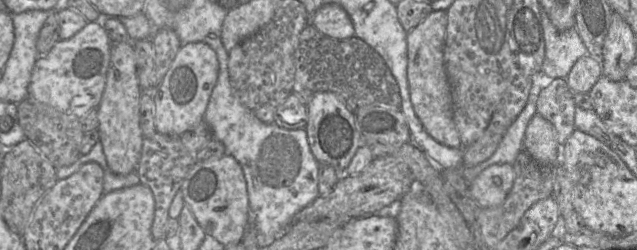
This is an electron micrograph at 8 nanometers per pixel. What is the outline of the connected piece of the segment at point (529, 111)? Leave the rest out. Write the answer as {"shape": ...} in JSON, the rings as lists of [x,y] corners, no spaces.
{"shape":[[[542,74],[532,76],[532,87],[527,104],[504,133],[501,142],[494,152],[493,162],[513,164],[517,155],[524,149],[525,131],[529,121],[537,113],[537,98],[542,88],[545,87],[546,80],[547,78]]]}

